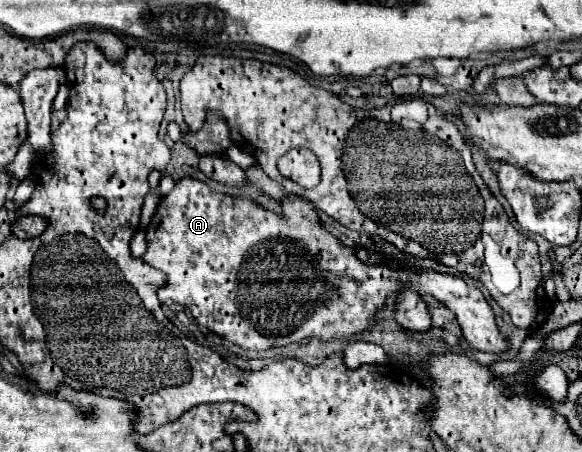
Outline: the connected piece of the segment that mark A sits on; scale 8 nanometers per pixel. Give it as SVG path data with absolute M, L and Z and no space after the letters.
M194 177L178 179L174 189L162 197L156 215L146 229L148 249L142 259L168 277L166 285L158 289L158 299L166 301L168 295L178 299L178 303L188 305L200 325L242 349L258 351L284 347L288 343L312 337L328 341L360 335L372 327L376 313L384 309L388 293L398 293L408 283L408 289L416 293L424 291L424 295L436 297L456 315L470 347L486 353L502 353L506 349L506 341L498 331L492 307L484 299L482 291L468 285L462 277L432 269L402 265L392 269L388 263L366 263L358 259L354 247L342 245L332 233L326 231L308 199L286 193L286 197L280 201L280 209L282 213L278 215L244 195L230 197L226 193L216 193L204 181Z

